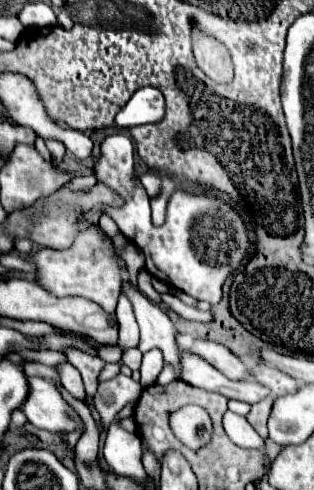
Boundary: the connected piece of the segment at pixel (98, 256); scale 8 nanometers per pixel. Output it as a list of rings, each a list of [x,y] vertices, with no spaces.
[[[96,225],[80,231],[76,243],[66,253],[40,249],[36,255],[38,281],[54,295],[78,295],[84,299],[94,299],[94,303],[102,305],[102,309],[116,311],[116,301],[120,295],[120,263],[116,261],[116,253],[106,245],[104,237],[108,235]]]

